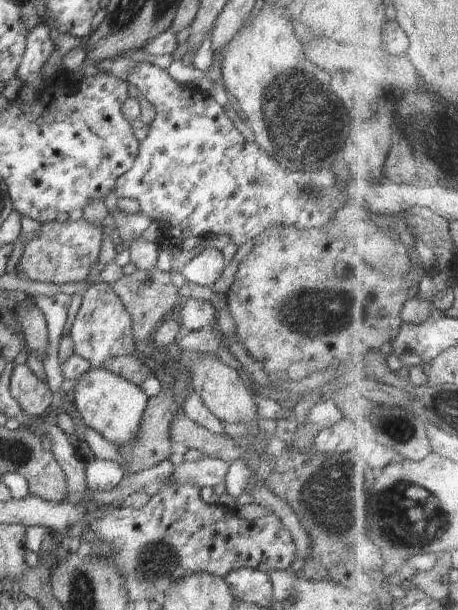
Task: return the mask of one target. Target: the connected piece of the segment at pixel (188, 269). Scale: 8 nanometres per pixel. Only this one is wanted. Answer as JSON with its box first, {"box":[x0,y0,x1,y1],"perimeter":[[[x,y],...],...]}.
{"box":[181,248,228,288],"perimeter":[[[206,248],[181,267],[181,274],[191,283],[212,288],[226,265],[228,260],[221,250]]]}

